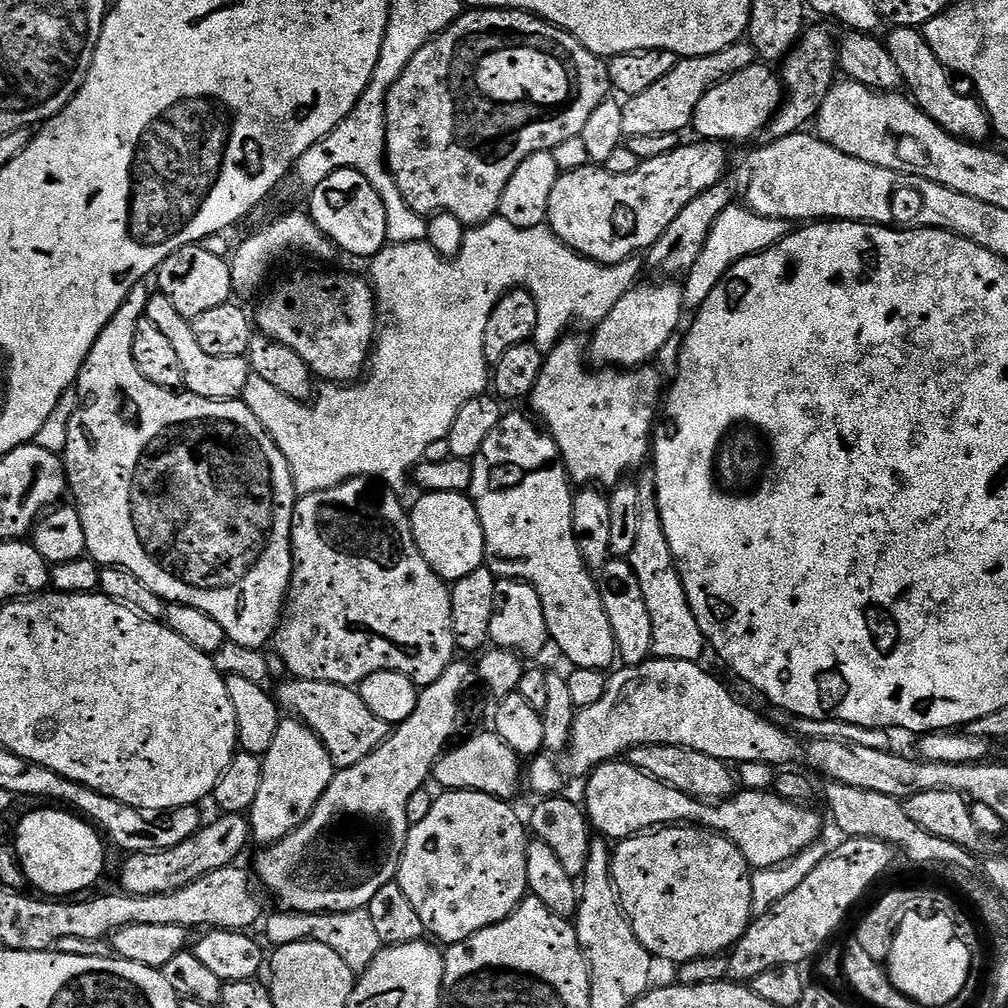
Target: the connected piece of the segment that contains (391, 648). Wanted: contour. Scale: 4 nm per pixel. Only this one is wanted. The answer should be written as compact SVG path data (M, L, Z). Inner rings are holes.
M355 476L344 484L330 490L318 490L309 496L300 496L296 501L296 515L292 518L292 581L288 583L288 596L284 600L284 611L280 613L280 625L276 627L274 637L275 655L279 656L285 669L293 677L301 680L334 682L359 686L370 674L382 670L394 670L406 674L417 686L427 686L439 680L448 665L457 655L456 639L452 629L452 594L449 585L422 558L412 533L412 518L409 509L404 508L401 497L393 492L387 484L375 479Z

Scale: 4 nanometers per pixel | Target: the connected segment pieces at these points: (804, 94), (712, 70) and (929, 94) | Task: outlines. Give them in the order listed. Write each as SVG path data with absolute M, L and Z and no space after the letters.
M805 27L800 43L782 61L782 103L766 125L769 141L781 140L795 132L805 131L815 121L826 94L838 76L838 40L828 28Z
M737 42L718 50L718 54L686 56L677 59L674 70L666 78L658 78L654 86L642 90L642 94L627 97L622 104L622 130L625 137L647 138L650 134L680 134L692 123L694 106L702 99L702 94L718 82L746 70L746 66L757 63L756 51L751 43Z
M893 27L892 33L886 36L888 53L894 58L894 66L898 66L903 87L910 93L911 99L923 110L935 124L944 128L952 136L969 142L984 142L993 131L992 119L988 111L975 95L967 96L952 85L953 77L944 63L936 57L934 50L926 42L923 31L919 28Z

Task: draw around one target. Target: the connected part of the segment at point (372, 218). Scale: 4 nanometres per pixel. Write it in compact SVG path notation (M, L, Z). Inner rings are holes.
M340 168L311 189L310 215L316 225L327 234L341 253L371 258L389 243L386 226L386 207L370 182L352 168Z

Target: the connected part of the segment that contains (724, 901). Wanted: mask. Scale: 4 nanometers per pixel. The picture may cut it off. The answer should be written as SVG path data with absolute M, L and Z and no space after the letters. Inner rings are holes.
M665 826L659 830L649 830L641 835L632 836L629 840L619 841L615 845L612 854L612 881L616 887L616 892L620 896L620 906L624 909L638 942L651 952L657 961L673 960L673 965L679 966L690 962L694 958L703 956L719 956L727 953L732 945L738 943L742 934L752 923L754 913L752 911L752 874L753 869L746 862L746 858L726 837L710 832L707 828L699 826Z

